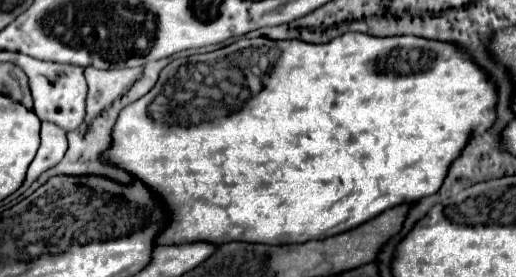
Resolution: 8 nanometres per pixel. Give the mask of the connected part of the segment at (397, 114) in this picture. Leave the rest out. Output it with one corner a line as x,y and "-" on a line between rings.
346,32
338,38
334,38
332,42
326,44
308,44
302,40
268,40
268,38
242,38
230,46
218,48
214,52
208,54
194,54
188,58
176,58
172,60
162,72
158,82
152,86
152,90
142,96
140,100
132,102
130,106
126,106
120,116
118,122
114,124
112,130
112,144
110,150
106,150
106,154
102,154
102,162
110,162
112,166
118,166
122,170
126,170
132,178
142,178
142,182
146,182
146,186
150,186
150,190
156,190
156,194
162,194
162,198
166,198
166,204
170,204
170,214
174,214
174,218
170,220
170,226
166,226
166,230
162,230
162,234
158,234
158,244
194,244
194,242
210,242
210,244
226,244
226,242
258,242
258,244
300,244
300,242
308,242
308,240
322,240
322,238
330,238
336,234
342,234
346,230
352,230
372,218
376,218
378,214
382,214
388,208
394,208
398,204
410,204
416,202
424,196
430,196
434,192
438,192
438,188
442,186
442,180
448,172
448,166
458,158
460,150
466,146
470,132
478,130
478,128
488,128
494,122
494,102
496,102
496,90
494,84
484,76
484,72
468,58
466,52
458,50
454,44
446,44
446,42
436,42
436,40
426,40
420,36
392,36
392,38
376,38
376,36
368,36
368,34
358,34
358,32

